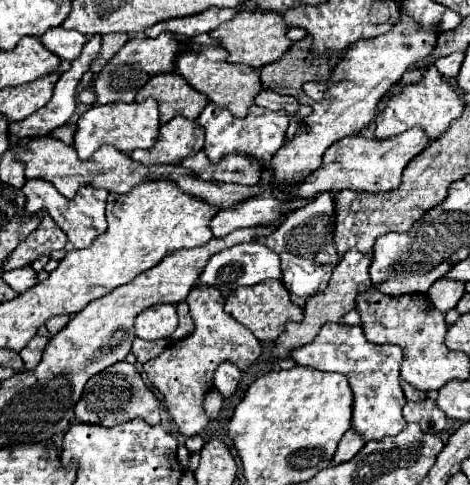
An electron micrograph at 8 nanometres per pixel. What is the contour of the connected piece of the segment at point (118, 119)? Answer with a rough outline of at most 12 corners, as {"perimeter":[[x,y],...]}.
{"perimeter":[[155,100],[93,106],[77,120],[81,160],[129,154],[159,134]]}

